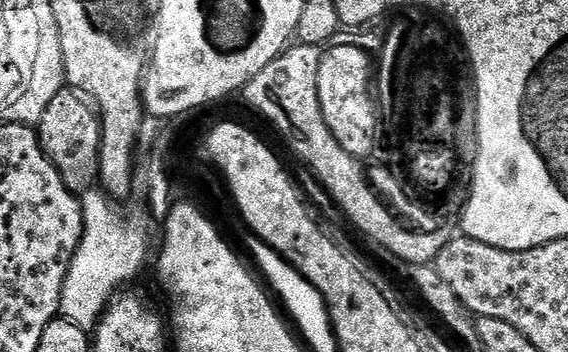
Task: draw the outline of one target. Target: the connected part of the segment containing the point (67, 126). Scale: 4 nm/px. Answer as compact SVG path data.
M64 87L45 107L45 115L37 122L39 146L43 154L57 167L57 175L65 187L76 195L85 194L96 188L99 180L99 144L101 127L98 112L90 100L78 89Z

